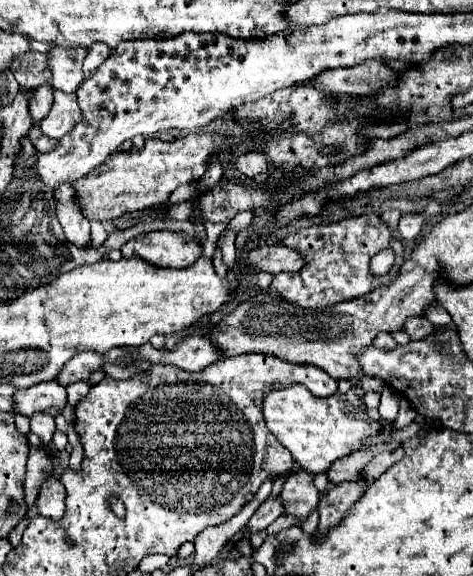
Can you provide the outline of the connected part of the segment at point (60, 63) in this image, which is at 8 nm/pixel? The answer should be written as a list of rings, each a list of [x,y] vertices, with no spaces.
[[[53,47],[47,53],[53,89],[73,93],[79,87],[79,83],[85,79],[81,71],[83,59],[85,59],[83,47],[75,47],[73,51],[65,51],[65,47]]]

